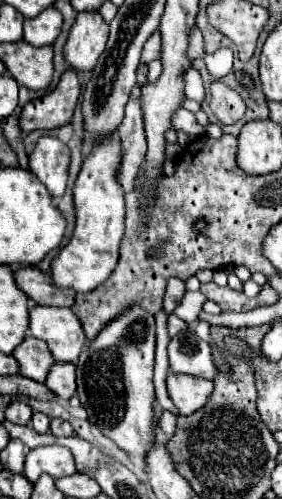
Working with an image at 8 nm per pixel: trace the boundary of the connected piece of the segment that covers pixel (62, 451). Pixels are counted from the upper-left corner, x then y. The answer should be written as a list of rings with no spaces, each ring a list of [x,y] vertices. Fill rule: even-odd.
[[[37,447],[25,457],[23,475],[29,483],[35,483],[41,473],[49,473],[53,479],[77,473],[71,451],[65,447]]]

